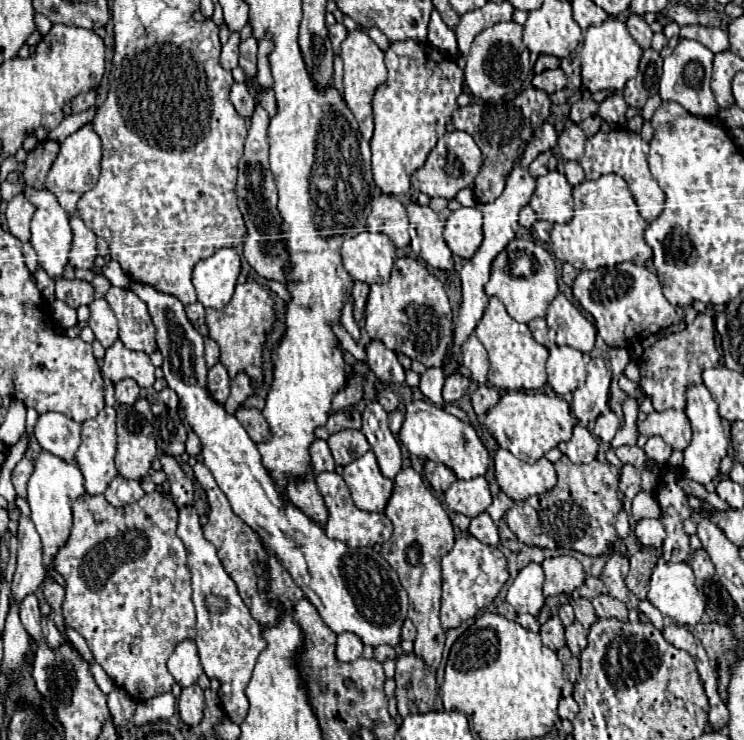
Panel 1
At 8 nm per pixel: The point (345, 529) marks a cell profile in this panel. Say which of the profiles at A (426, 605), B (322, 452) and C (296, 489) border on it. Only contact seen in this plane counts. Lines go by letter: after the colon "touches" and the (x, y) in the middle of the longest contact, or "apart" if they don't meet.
A: touches (392, 528)
B: touches (323, 471)
C: touches (323, 498)

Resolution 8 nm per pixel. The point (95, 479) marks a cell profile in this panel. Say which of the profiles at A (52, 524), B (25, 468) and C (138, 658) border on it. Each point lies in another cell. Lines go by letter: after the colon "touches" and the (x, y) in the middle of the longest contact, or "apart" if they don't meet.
A: touches (82, 476)
B: apart
C: touches (94, 494)

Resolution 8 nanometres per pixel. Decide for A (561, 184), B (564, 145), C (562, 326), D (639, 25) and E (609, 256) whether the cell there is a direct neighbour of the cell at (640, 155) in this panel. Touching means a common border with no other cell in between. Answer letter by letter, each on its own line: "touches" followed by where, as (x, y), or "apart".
A: apart
B: touches (584, 149)
C: apart
D: apart
E: touches (629, 190)

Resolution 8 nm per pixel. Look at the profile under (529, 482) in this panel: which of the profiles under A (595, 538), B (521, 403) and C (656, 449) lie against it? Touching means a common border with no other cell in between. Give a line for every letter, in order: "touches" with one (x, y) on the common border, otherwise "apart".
A: touches (542, 492)
B: touches (520, 458)
C: apart

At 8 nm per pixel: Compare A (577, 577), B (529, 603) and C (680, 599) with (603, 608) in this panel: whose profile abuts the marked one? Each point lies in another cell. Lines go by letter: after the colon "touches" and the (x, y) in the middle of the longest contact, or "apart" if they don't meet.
A: apart
B: apart
C: apart

